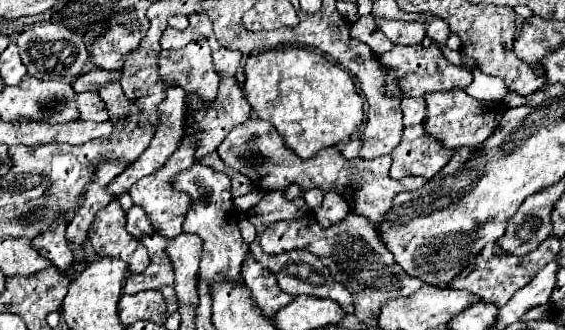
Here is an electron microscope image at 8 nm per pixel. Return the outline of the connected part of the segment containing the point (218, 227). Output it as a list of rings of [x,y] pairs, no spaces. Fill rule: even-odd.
[[[195,162],[191,168],[183,170],[177,176],[175,188],[187,192],[193,200],[193,208],[189,210],[189,214],[183,222],[183,232],[195,232],[203,240],[199,280],[207,282],[209,288],[215,286],[217,278],[223,278],[231,284],[241,284],[243,282],[241,268],[249,254],[249,248],[237,228],[237,212],[235,212],[233,200],[231,200],[229,176],[225,172],[217,172],[217,170],[211,170],[209,166]]]

